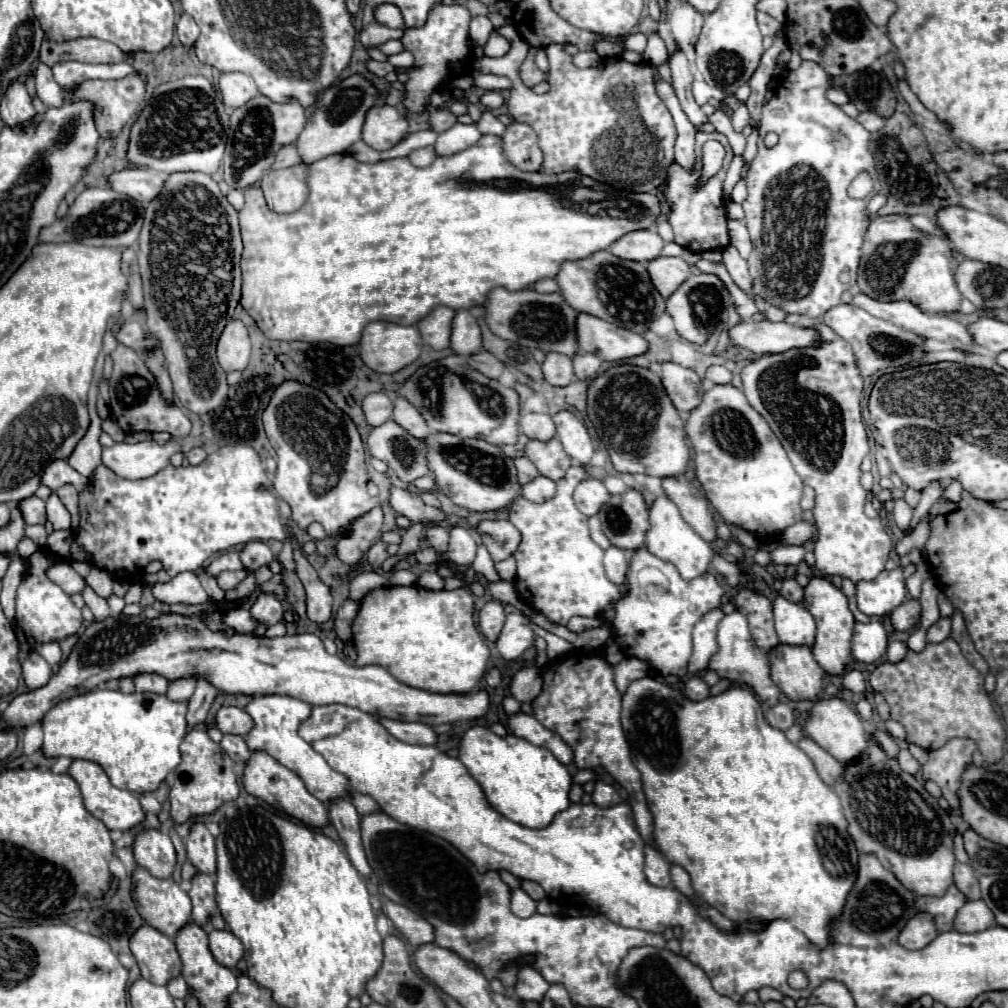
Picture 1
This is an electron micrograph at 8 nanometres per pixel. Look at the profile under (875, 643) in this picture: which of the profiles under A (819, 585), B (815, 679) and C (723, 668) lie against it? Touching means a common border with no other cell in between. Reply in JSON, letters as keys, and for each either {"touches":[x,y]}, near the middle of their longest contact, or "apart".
{"A":{"touches":[851,642]},"B":"apart","C":"apart"}

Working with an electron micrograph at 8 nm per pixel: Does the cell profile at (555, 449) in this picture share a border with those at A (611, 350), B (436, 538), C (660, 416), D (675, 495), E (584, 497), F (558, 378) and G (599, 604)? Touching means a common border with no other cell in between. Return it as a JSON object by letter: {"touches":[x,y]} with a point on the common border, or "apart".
{"A":"apart","B":"apart","C":"apart","D":"apart","E":"apart","F":"apart","G":{"touches":[564,473]}}

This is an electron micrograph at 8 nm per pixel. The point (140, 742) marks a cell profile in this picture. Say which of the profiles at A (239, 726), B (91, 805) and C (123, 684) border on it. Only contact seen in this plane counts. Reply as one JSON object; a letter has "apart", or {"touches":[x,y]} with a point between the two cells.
{"A":"apart","B":{"touches":[106,774]},"C":{"touches":[117,689]}}

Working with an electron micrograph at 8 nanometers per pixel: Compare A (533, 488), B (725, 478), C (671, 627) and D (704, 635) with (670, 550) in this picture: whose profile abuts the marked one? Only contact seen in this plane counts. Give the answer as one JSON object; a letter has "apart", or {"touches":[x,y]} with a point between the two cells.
{"A":"apart","B":"apart","C":{"touches":[673,565]},"D":"apart"}

